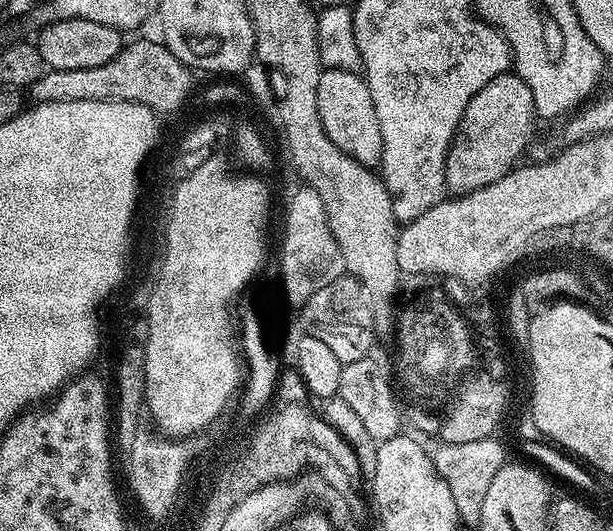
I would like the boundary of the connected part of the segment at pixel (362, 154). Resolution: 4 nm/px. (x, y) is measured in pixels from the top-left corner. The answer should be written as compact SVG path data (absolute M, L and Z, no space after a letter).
M323 69L320 88L316 88L316 108L320 112L320 124L328 132L328 140L336 144L361 166L377 167L382 160L380 120L376 120L376 108L372 104L372 92L368 92L366 79L353 70Z

